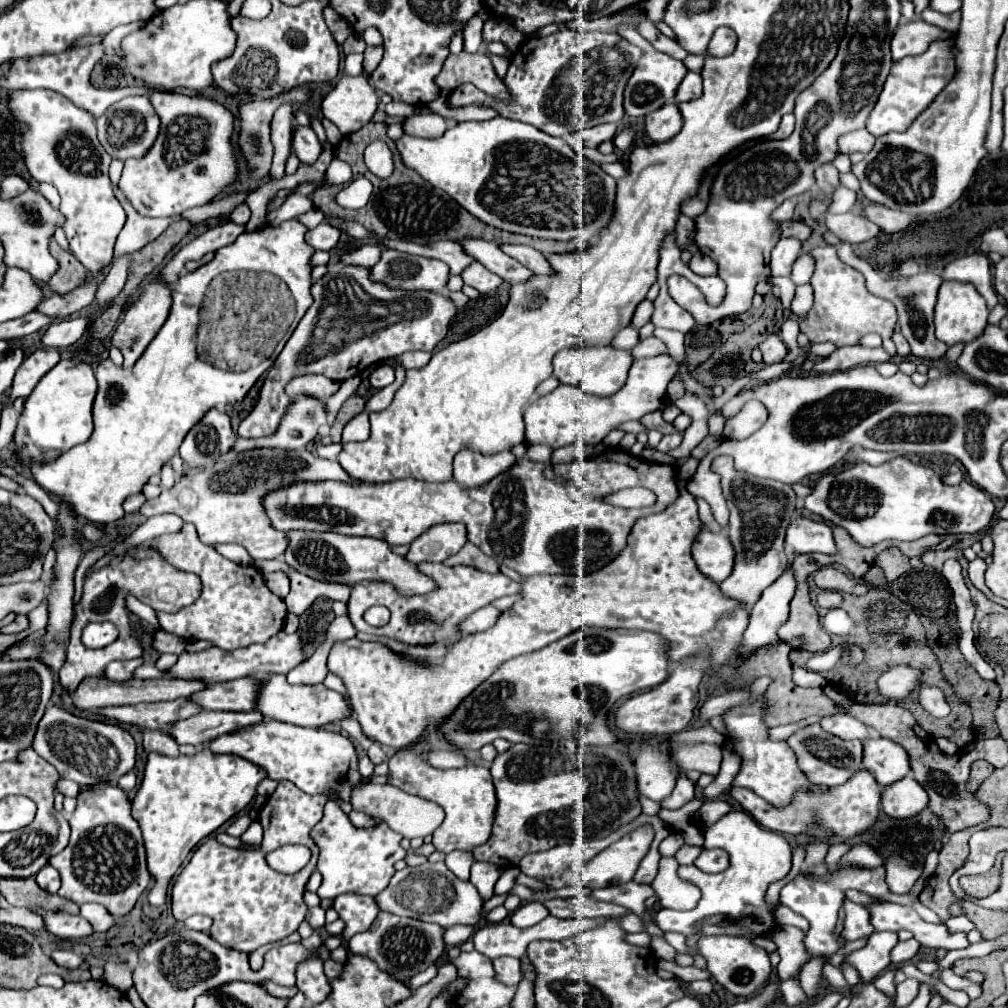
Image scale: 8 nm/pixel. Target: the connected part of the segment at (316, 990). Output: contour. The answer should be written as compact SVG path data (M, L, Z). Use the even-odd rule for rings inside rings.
M310 959L310 961L304 961L298 965L296 987L314 1005L326 999L326 995L330 993L330 985L328 985L328 977L324 975L320 959Z

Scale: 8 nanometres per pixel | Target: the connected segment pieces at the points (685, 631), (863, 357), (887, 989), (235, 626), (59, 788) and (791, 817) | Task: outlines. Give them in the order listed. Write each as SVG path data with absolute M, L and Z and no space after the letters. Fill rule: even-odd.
M680 487L680 489L678 489L678 499L676 499L670 507L666 507L666 511L640 517L640 519L634 523L634 527L632 527L632 531L630 531L630 535L628 535L626 547L624 547L606 567L602 567L602 569L598 569L598 571L594 571L594 573L582 575L582 577L576 577L576 575L534 575L534 577L528 577L528 579L522 583L522 599L520 599L512 609L504 611L504 613L500 615L498 623L496 623L492 629L482 631L482 633L474 633L474 635L466 635L464 639L460 639L458 643L454 643L454 645L448 649L446 661L444 661L444 665L442 665L440 669L430 669L430 667L426 667L426 665L422 665L422 663L414 663L414 661L408 661L408 659L404 659L404 657L400 657L400 655L394 655L386 645L380 645L380 643L362 643L362 641L356 641L356 639L336 641L334 649L330 649L330 655L328 655L328 669L330 669L332 673L336 673L336 675L344 681L344 685L346 685L350 697L352 697L354 713L356 713L356 719L358 719L358 723L360 723L360 727L362 727L362 733L364 733L372 743L378 743L378 745L382 745L382 747L392 747L392 749L396 749L396 751L398 751L398 749L404 749L404 747L408 747L408 745L412 745L414 741L418 741L418 739L424 735L426 727L436 725L438 721L442 721L444 717L448 717L448 715L458 707L458 703L460 703L466 695L470 695L482 681L486 681L486 679L494 673L494 669L498 669L502 663L506 663L506 661L512 659L512 657L518 657L518 655L524 655L524 653L530 653L530 651L538 651L538 649L550 645L552 641L562 639L562 637L566 637L566 635L578 631L580 627L642 629L642 631L658 633L658 635L664 637L666 643L668 643L666 655L668 655L668 659L670 659L672 663L680 663L682 659L686 659L686 657L690 657L690 655L696 655L696 653L702 653L702 651L712 651L710 663L712 663L712 667L718 667L718 669L720 669L720 679L724 679L724 681L728 683L728 681L734 677L734 673L736 673L734 649L740 645L740 641L742 641L742 631L744 631L746 625L748 625L748 611L744 611L744 609L742 609L738 603L734 603L732 599L726 599L726 597L720 593L718 585L716 585L714 581L710 581L708 577L704 577L704 575L698 571L698 567L696 567L696 563L694 563L694 559L692 559L690 549L692 549L696 537L700 535L700 531L702 531L702 521L700 521L700 517L698 517L696 499L686 491L686 487Z
M840 347L836 349L830 357L826 357L824 361L814 365L814 373L834 373L834 371L844 371L844 369L852 369L852 367L860 367L860 365L868 365L868 363L882 363L882 361L890 361L892 357L882 349L868 349L868 347Z
M888 967L876 981L874 981L874 985L884 993L884 995L888 995L890 999L894 999L896 997L896 983L894 983L894 973L896 973L896 967Z
M184 525L180 533L160 535L152 547L178 571L192 571L202 581L202 595L188 607L176 613L156 613L164 631L178 635L186 643L210 641L214 647L231 651L252 643L266 643L266 639L282 631L286 619L286 605L264 583L262 573L250 565L238 565L224 559L212 547L204 545L192 525Z
M58 779L58 783L56 783L56 793L62 793L64 797L76 797L78 791L80 791L80 787L74 781L62 781L62 779Z
M856 771L846 783L838 787L820 787L812 785L808 789L796 791L794 799L786 807L770 807L760 795L754 795L754 791L744 789L744 787L732 787L730 795L742 805L746 813L750 813L762 827L778 833L788 833L788 835L800 835L806 833L810 827L818 827L824 831L832 831L834 835L842 839L856 837L858 833L866 831L876 823L878 811L880 811L880 787L876 779L866 771Z

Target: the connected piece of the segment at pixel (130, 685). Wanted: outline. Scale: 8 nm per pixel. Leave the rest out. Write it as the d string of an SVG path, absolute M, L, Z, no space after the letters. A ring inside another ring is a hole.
M90 677L90 679L84 679L80 683L80 687L76 687L76 691L66 693L66 695L72 699L74 707L94 711L94 709L110 707L110 705L136 705L136 703L150 703L150 701L174 701L178 697L190 697L192 693L196 693L200 689L204 689L204 683L200 683L200 681L182 681L182 679L108 681L108 679L102 679L102 677Z

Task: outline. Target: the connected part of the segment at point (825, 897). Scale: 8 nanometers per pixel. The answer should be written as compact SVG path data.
M844 865L844 867L838 867L836 871L830 871L826 873L824 877L816 877L816 875L808 875L808 873L798 873L792 881L788 881L782 891L780 891L780 903L790 907L794 913L802 915L804 919L808 919L810 923L810 931L806 933L806 951L810 957L818 957L818 955L834 955L838 949L840 949L840 943L838 943L838 937L832 935L832 929L836 925L836 919L838 919L838 909L842 907L844 899L846 899L846 891L848 889L856 889L856 891L862 891L862 893L868 893L872 897L878 897L878 899L884 899L884 901L892 901L892 903L898 903L898 905L908 905L912 907L914 911L918 911L919 916L924 921L930 921L930 923L940 923L940 917L926 909L918 897L912 897L912 895L894 895L888 887L886 887L886 881L884 881L884 867L876 867L876 869L868 869L868 867L856 867L856 865Z

